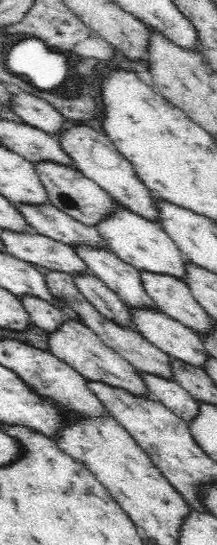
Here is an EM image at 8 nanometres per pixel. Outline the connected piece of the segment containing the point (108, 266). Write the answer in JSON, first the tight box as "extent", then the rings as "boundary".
{"extent":[73,246,158,311],"boundary":[[[73,246],[80,255],[81,259],[85,261],[87,267],[90,268],[89,272],[99,280],[103,281],[105,286],[109,287],[128,307],[131,309],[148,309],[157,311],[158,306],[155,301],[147,294],[147,291],[142,285],[142,278],[140,271],[134,266],[123,262],[111,250],[90,249],[86,246]]]}

